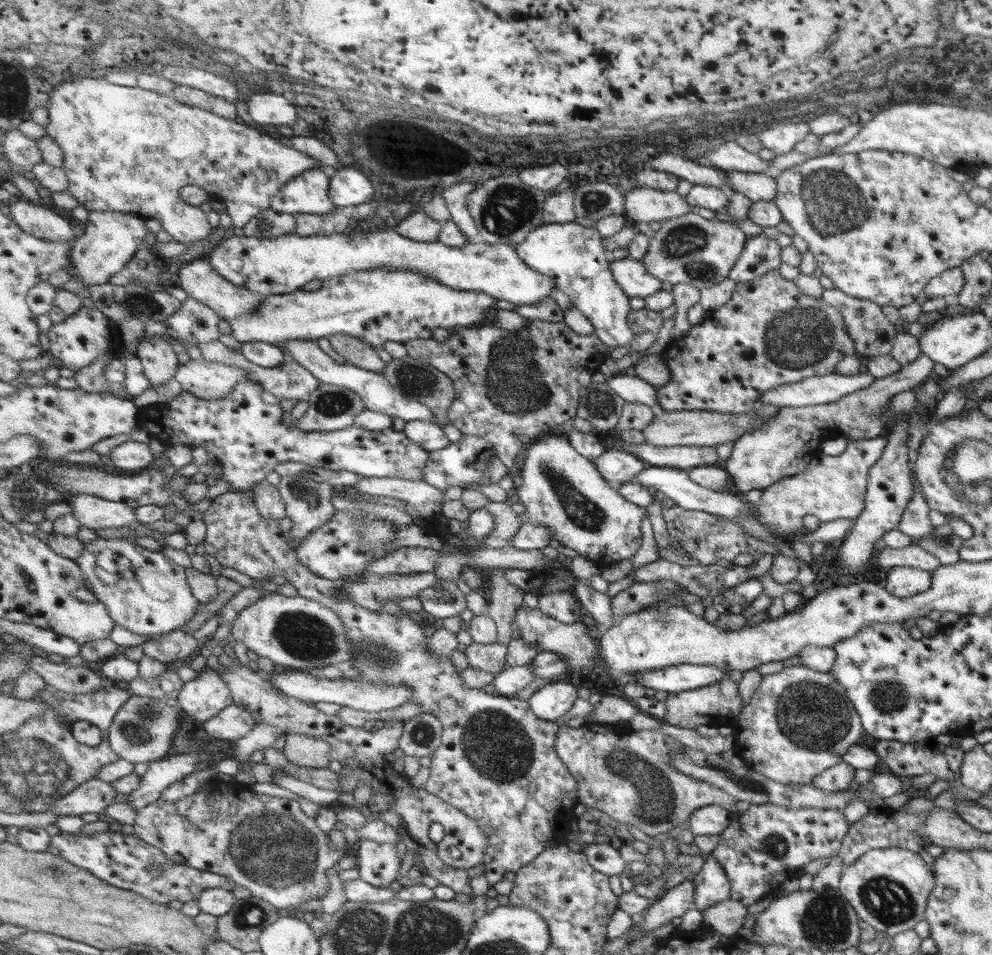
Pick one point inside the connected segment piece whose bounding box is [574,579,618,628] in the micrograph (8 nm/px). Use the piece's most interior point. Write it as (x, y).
(601, 606)

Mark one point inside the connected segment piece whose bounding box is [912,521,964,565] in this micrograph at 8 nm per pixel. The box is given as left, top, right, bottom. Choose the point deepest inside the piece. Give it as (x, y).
(943, 542)

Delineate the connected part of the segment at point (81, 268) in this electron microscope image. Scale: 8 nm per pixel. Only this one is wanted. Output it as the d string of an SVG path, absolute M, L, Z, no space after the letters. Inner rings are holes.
M91 211L85 234L80 236L72 247L71 260L75 269L75 278L91 287L94 284L108 284L110 278L114 278L116 274L126 273L128 264L135 258L148 236L146 220L148 218L136 212Z

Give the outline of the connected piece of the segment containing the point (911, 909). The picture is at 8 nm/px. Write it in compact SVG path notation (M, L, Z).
M876 848L864 852L842 871L839 893L856 911L859 920L893 937L925 920L928 896L935 884L932 867L917 853L902 848Z

